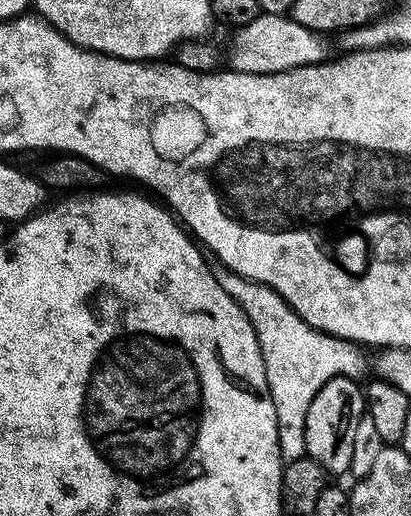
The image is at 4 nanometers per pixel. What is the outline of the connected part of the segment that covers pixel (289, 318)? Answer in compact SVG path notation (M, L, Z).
M226 269L217 274L219 284L226 293L230 295L246 317L252 322L254 333L258 337L258 345L262 351L262 361L266 365L266 381L270 389L270 397L274 401L274 409L278 413L278 445L280 455L285 461L290 459L303 459L306 455L306 413L310 409L310 401L330 381L339 375L347 375L349 379L357 381L363 380L365 371L369 370L370 359L366 354L359 355L357 348L346 339L335 339L333 335L327 335L325 331L315 331L294 309L285 301L282 296L270 289L264 283L256 283L249 279L244 279L241 275L234 274Z

